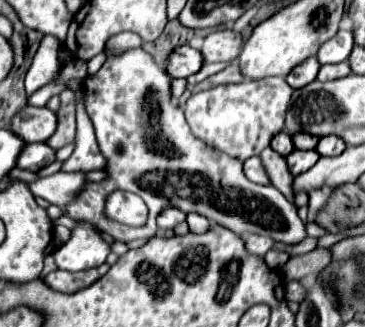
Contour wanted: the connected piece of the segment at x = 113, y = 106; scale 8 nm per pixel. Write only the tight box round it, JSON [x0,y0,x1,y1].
[66,49,306,245]

